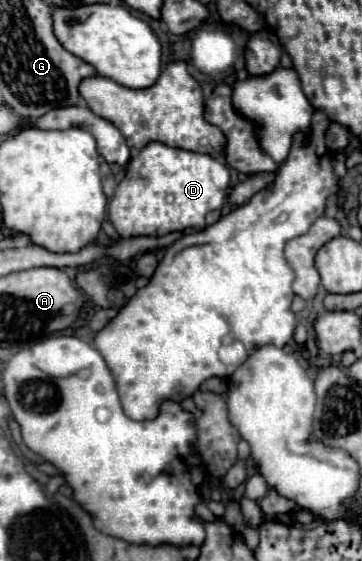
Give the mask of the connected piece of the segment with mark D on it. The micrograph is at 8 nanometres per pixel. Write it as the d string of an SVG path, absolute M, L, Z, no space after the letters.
M152 142L130 160L126 178L118 184L118 196L114 194L110 202L108 218L122 238L164 236L186 228L204 228L206 214L222 208L226 202L228 186L228 168L212 156Z

